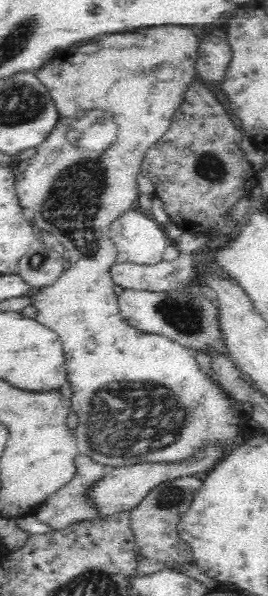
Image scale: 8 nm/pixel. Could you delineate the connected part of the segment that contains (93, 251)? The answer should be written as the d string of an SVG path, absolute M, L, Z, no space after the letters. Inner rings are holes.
M152 26L152 28L138 28L134 32L124 32L124 34L108 34L102 36L104 40L92 40L86 46L70 46L66 50L62 50L60 56L52 58L48 64L44 64L42 70L38 70L38 78L42 78L42 82L48 86L50 96L57 106L58 116L54 128L50 134L36 147L36 154L30 159L16 162L16 194L20 198L20 204L24 208L32 208L34 210L34 222L36 227L40 230L47 231L57 241L65 246L65 250L70 252L70 266L65 270L50 286L40 287L34 290L29 296L31 305L36 308L36 322L42 324L46 328L53 330L66 350L66 371L67 379L72 388L72 397L70 399L70 406L78 415L79 424L75 431L75 443L80 453L90 457L96 464L102 464L107 469L113 467L121 467L126 465L140 464L140 463L161 463L170 461L181 461L188 458L203 442L210 441L210 439L220 438L226 441L236 440L236 436L243 433L247 424L241 417L234 417L227 409L227 399L225 391L221 385L212 383L206 375L200 372L198 362L192 352L188 351L183 346L174 344L170 338L158 334L150 336L150 334L142 334L140 330L134 330L132 325L127 323L127 320L122 316L119 309L119 302L114 292L115 282L110 273L111 266L116 263L117 248L110 238L110 225L117 218L120 218L124 212L134 208L137 204L139 195L139 186L137 185L137 176L141 172L141 165L143 164L146 151L148 151L169 129L171 118L175 110L183 101L182 94L195 78L194 63L197 58L198 36L190 26ZM82 108L82 110L99 109L111 114L118 125L117 139L104 150L104 152L92 152L90 150L76 148L72 146L67 139L67 130L71 126L72 116L74 112Z

